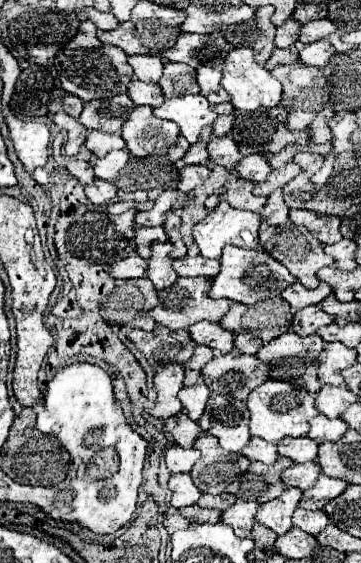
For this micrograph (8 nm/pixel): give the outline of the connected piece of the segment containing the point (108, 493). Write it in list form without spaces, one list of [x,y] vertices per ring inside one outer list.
[[[80,361],[58,369],[58,373],[48,383],[48,389],[44,391],[44,403],[42,409],[38,411],[36,427],[46,435],[58,437],[60,443],[68,449],[72,461],[68,465],[70,469],[66,471],[68,475],[64,477],[64,481],[60,481],[58,485],[50,485],[48,487],[50,491],[42,493],[48,503],[34,503],[34,505],[42,507],[52,519],[78,521],[82,527],[94,533],[114,533],[124,523],[128,523],[136,511],[138,487],[142,485],[142,467],[148,441],[128,425],[120,401],[114,395],[110,375],[98,365]]]

